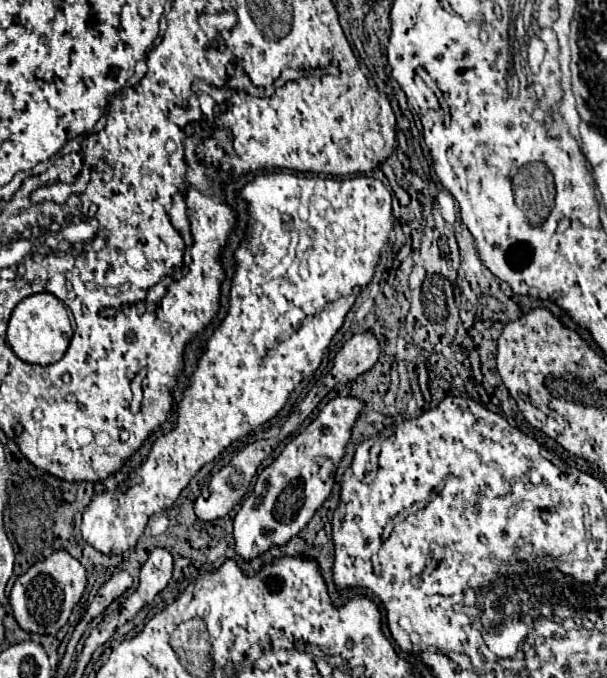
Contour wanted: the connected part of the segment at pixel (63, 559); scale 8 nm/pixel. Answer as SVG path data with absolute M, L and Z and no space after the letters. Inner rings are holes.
M53 551L47 559L31 565L21 573L11 589L11 607L17 623L31 633L57 633L69 619L71 609L81 599L87 585L85 567L67 551Z

